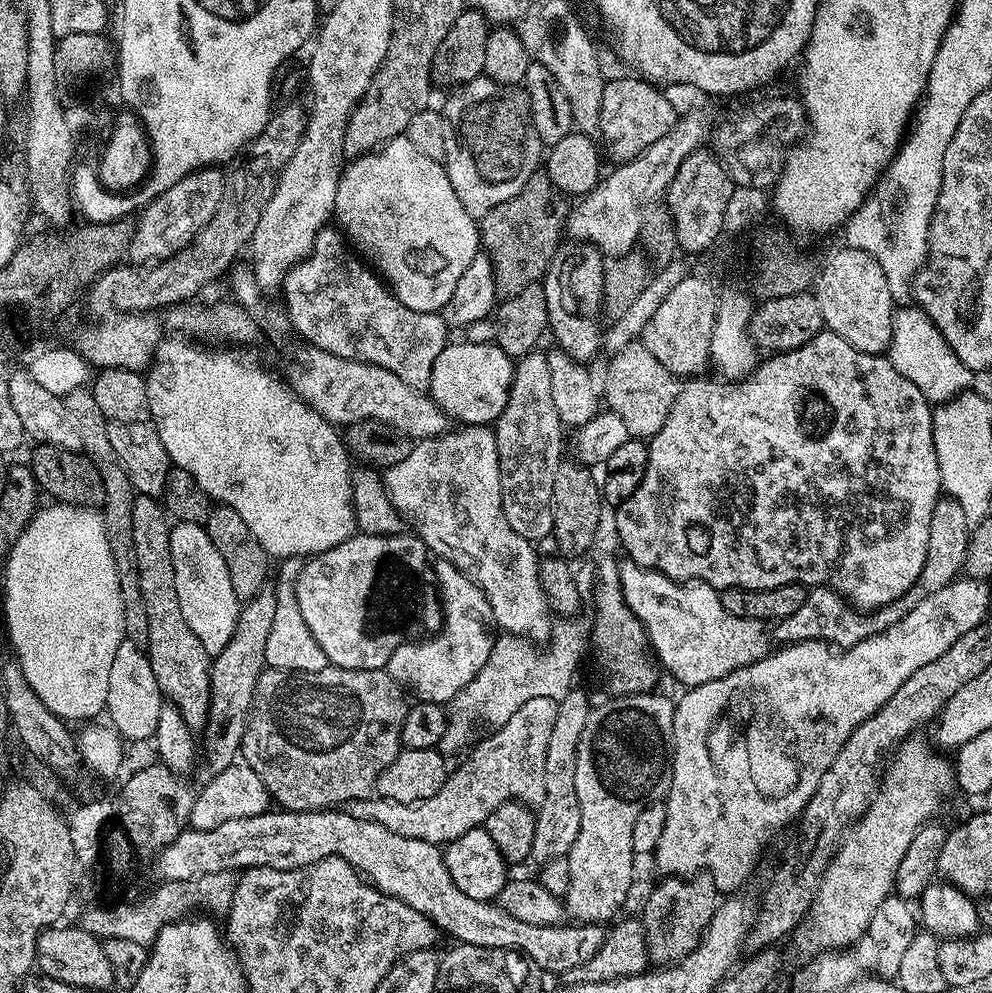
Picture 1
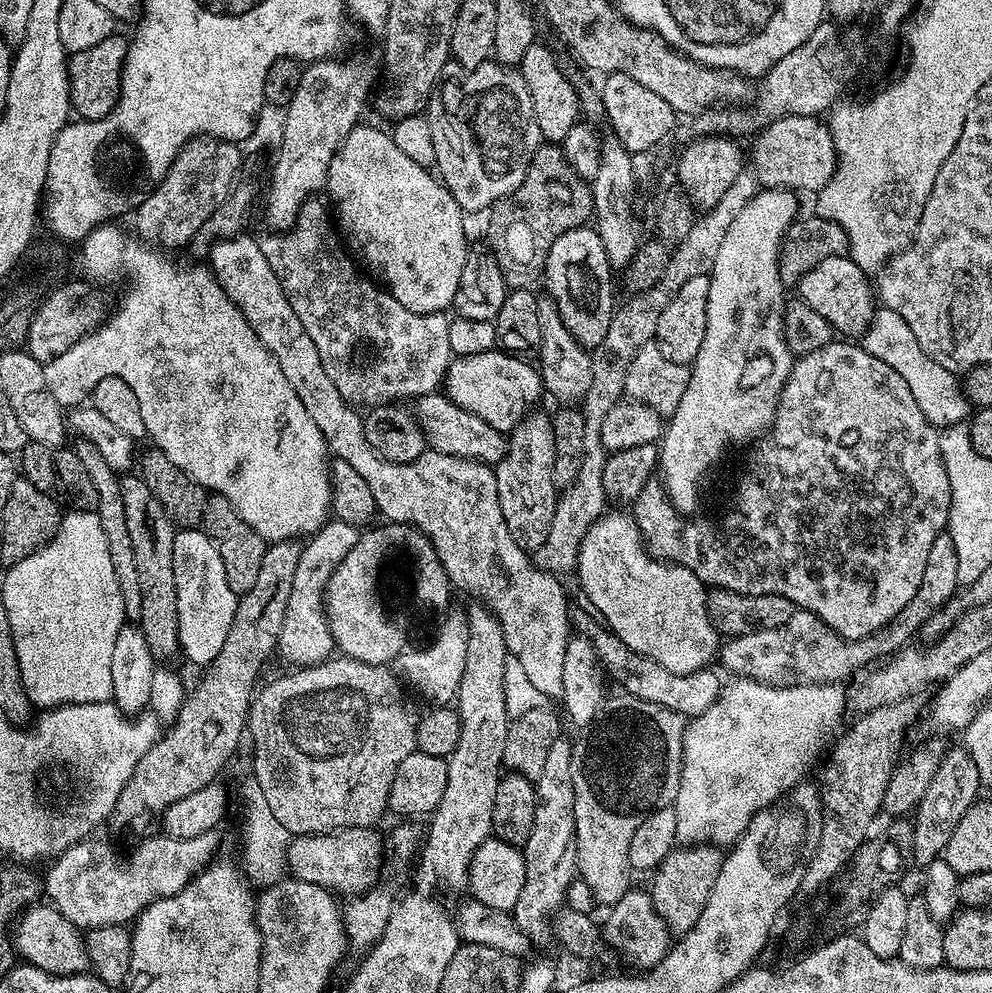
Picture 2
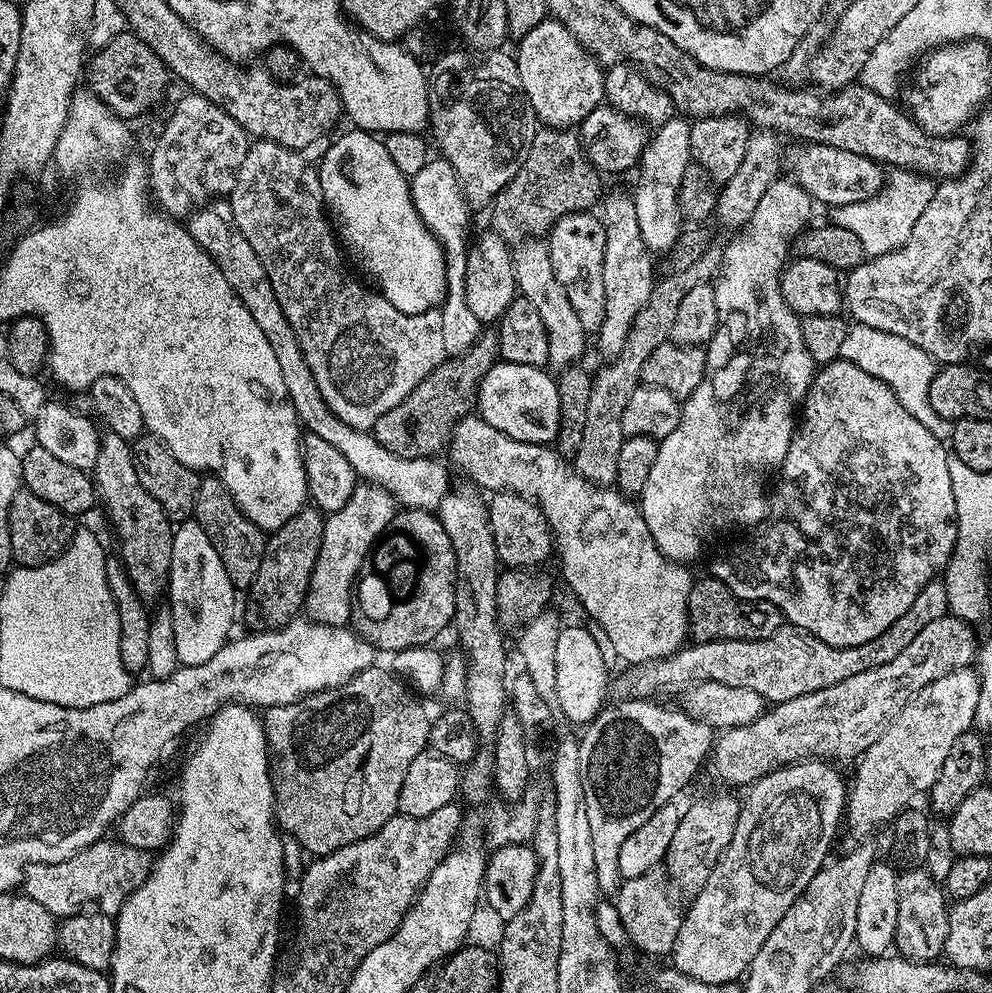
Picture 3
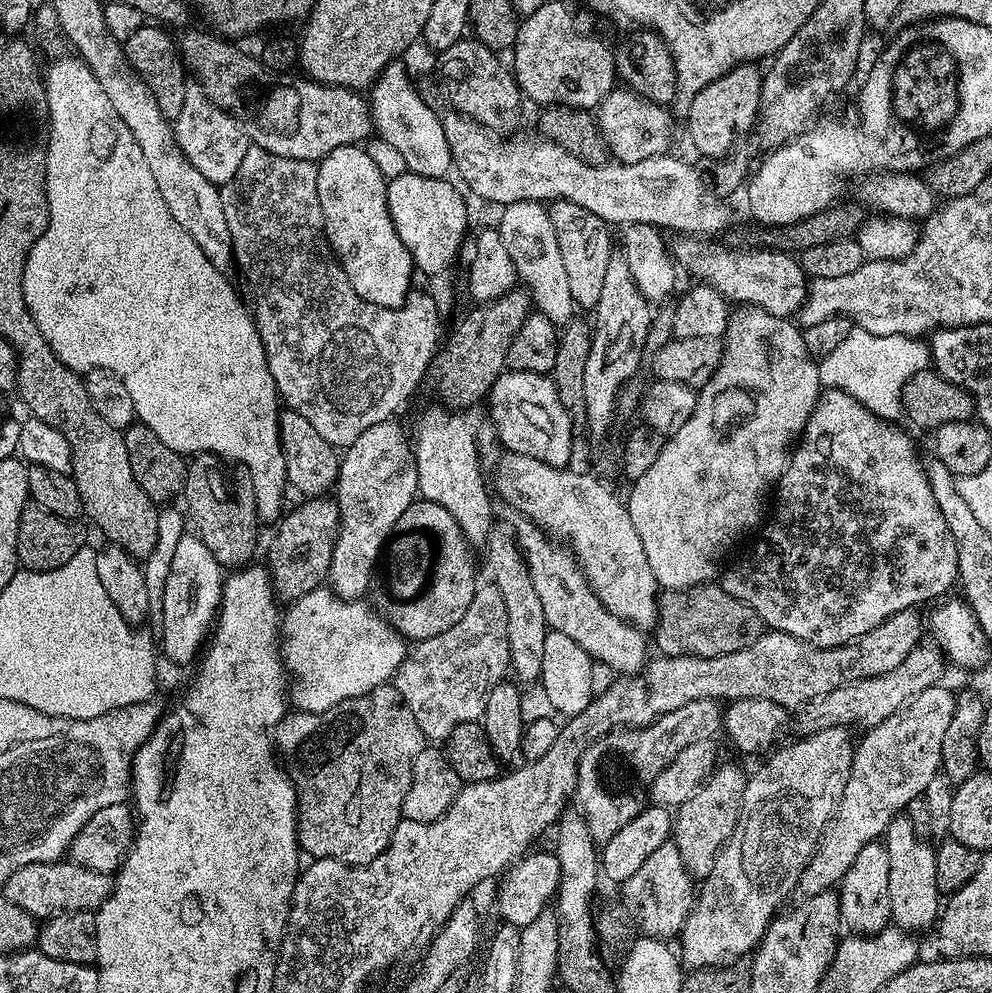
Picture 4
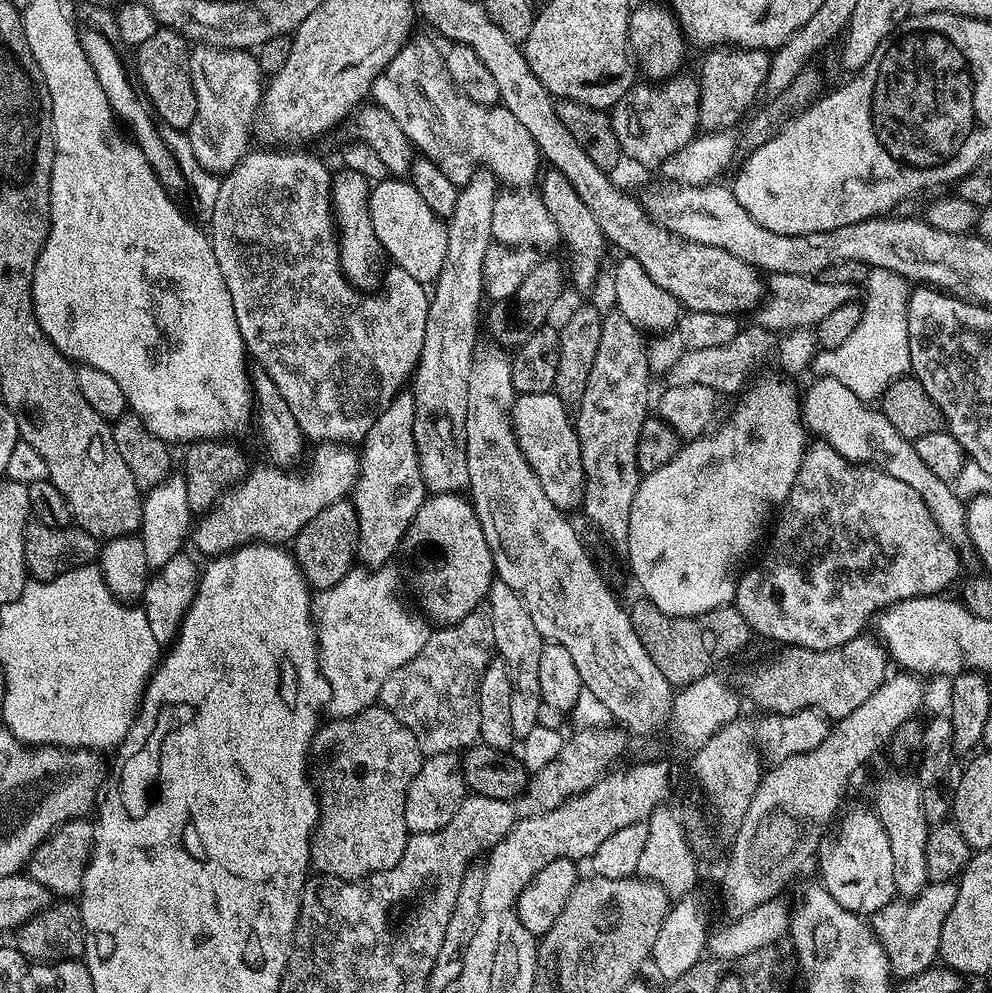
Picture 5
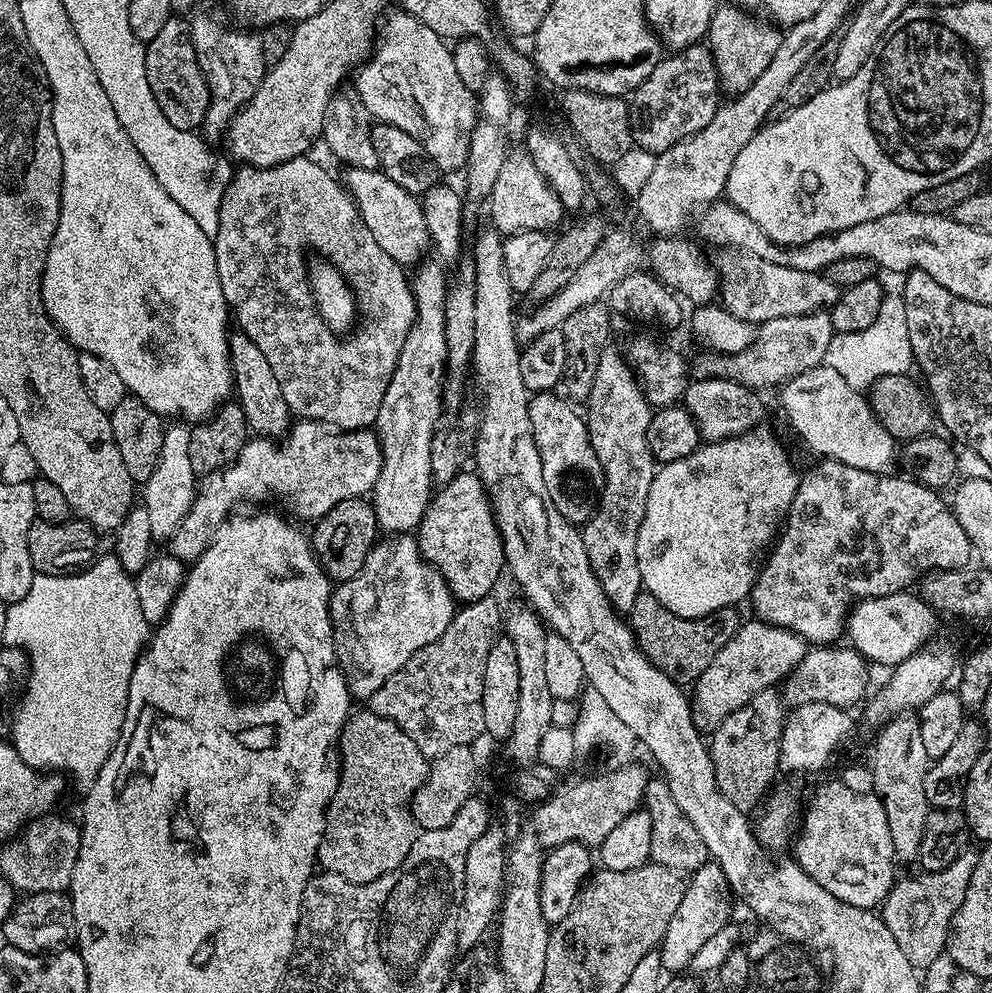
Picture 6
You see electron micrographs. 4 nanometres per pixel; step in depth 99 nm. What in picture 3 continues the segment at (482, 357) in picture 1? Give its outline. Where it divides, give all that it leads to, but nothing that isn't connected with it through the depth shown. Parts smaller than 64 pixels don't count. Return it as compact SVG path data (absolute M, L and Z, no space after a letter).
M503 362L493 364L476 389L475 407L478 409L478 415L486 422L490 422L494 430L502 430L502 434L518 442L551 445L560 429L560 407L558 406L556 381L551 375L548 377L546 373L544 368L534 366L518 366Z

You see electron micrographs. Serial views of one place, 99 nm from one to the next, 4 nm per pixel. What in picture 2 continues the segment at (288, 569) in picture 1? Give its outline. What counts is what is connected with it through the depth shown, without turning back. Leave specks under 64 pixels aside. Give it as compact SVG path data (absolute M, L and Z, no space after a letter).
M335 518L329 519L307 537L298 558L298 570L294 570L290 602L286 602L286 618L282 618L282 632L278 634L276 643L279 655L284 655L292 663L290 665L313 666L333 655L332 635L328 616L324 612L324 591L330 582L330 574L334 574L338 562L342 562L342 558L346 558L346 554L354 550L354 542L358 542L359 537L357 525Z

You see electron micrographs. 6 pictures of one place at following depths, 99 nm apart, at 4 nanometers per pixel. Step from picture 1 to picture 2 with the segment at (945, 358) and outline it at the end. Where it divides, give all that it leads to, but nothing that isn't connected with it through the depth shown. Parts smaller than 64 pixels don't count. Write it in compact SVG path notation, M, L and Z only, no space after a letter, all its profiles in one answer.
M882 306L877 309L871 326L862 337L862 346L868 353L874 354L876 358L880 358L891 369L901 374L923 414L937 428L963 423L969 417L972 406L963 393L957 375L946 370L944 366L939 366L938 362L922 350L913 330L893 308Z

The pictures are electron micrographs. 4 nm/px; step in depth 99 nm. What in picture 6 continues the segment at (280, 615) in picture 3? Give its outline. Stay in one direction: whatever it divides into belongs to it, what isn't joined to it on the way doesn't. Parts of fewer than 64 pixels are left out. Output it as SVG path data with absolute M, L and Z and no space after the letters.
M350 498L346 502L338 502L334 510L330 510L318 521L315 521L313 532L310 532L312 550L316 554L328 579L333 582L354 578L362 570L366 558L372 552L378 540L376 515L371 503L364 498Z

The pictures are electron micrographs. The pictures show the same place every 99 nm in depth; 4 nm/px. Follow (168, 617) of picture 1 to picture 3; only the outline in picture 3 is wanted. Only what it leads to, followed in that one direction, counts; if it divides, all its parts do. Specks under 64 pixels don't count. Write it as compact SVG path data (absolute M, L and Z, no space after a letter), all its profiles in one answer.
M105 431L100 437L100 449L96 464L90 470L95 483L99 503L104 504L112 524L116 527L116 536L120 539L120 556L125 572L128 573L134 590L145 602L153 602L165 595L170 574L170 554L172 553L173 521L146 494L142 482L138 482L138 473L132 461L132 446L129 441L118 438L118 434Z

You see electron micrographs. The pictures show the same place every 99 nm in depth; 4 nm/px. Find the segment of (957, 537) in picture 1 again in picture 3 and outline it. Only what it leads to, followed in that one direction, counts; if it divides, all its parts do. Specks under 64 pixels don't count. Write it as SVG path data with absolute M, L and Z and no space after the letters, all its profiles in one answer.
M937 578L926 586L922 586L922 594L914 598L910 610L890 626L890 630L882 630L878 638L870 642L862 642L862 646L853 648L835 648L818 638L814 638L809 632L803 632L801 628L785 626L770 634L770 638L761 640L701 640L689 643L680 648L672 656L667 656L662 660L651 660L625 667L624 673L620 677L613 679L610 684L611 691L617 692L615 695L620 698L630 700L646 700L659 697L659 692L676 692L691 688L693 684L701 684L709 680L710 682L720 682L722 686L746 686L746 690L755 690L757 694L762 694L762 698L769 705L781 704L790 698L798 698L802 694L810 694L814 690L822 690L834 686L834 682L842 682L842 678L851 678L854 674L862 674L862 670L870 670L874 666L882 666L886 662L891 662L897 654L902 654L906 646L910 646L910 641L915 638L921 630L930 622L937 618L949 615L948 599L946 598L946 586L943 579Z

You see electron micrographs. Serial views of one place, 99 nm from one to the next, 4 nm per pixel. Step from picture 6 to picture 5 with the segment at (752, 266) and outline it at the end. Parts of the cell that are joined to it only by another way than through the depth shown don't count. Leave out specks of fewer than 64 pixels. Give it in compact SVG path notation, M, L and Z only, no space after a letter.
M781 272L767 277L766 288L766 299L755 313L755 316L757 315L755 323L770 334L776 332L787 334L798 328L811 329L818 322L822 322L826 314L838 310L838 306L849 303L853 299L852 292L854 292L853 285L850 284L835 284L823 278Z

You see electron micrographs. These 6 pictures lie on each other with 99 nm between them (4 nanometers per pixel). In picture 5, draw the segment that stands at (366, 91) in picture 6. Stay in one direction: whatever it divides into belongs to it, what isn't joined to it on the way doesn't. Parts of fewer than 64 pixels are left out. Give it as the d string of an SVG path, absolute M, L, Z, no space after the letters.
M409 39L402 51L384 67L384 72L374 82L371 99L394 114L394 122L402 126L406 138L419 151L421 148L424 151L421 153L435 162L438 170L442 170L442 174L446 174L452 184L468 184L473 174L483 169L491 172L501 185L512 190L524 190L535 185L541 171L542 157L534 138L530 136L530 130L526 130L526 126L522 126L522 122L518 122L518 118L514 118L514 114L510 114L510 110L503 106L479 104L460 91L446 70L444 52L436 49L432 40L416 39Z

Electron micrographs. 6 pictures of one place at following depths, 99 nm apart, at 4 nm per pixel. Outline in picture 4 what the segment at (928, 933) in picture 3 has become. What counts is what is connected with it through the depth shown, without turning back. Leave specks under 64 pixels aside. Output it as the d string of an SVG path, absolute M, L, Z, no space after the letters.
M898 814L890 822L886 833L886 847L890 854L890 910L891 923L895 927L913 934L921 934L939 921L942 911L942 893L938 890L938 882L934 874L936 861L935 847L927 839L920 839L915 833L912 818L907 814Z

